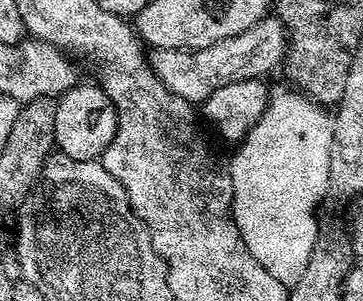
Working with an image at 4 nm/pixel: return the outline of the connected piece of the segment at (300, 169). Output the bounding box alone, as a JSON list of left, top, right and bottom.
[229,88,331,283]

